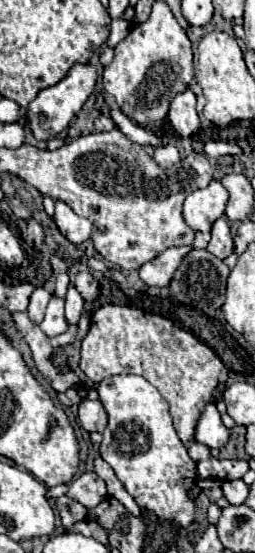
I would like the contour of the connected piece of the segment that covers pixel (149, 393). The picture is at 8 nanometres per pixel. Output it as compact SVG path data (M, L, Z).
M139 375L107 377L97 385L97 393L109 415L99 447L101 457L113 467L125 491L141 509L163 521L175 521L177 525L187 527L195 519L197 499L189 493L197 483L197 471L195 461L189 457L171 423L167 401Z

